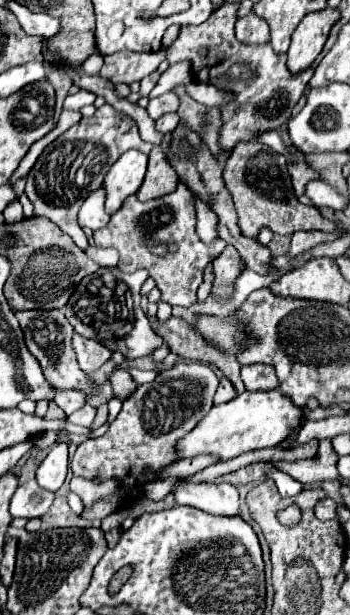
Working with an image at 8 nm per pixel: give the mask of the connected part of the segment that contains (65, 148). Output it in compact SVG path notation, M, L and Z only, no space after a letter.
M103 104L101 108L97 108L97 112L91 118L81 118L75 126L71 126L67 132L63 132L55 142L51 142L41 152L35 166L27 174L25 194L33 204L33 216L49 218L63 232L67 232L79 248L87 250L87 246L89 246L87 236L75 222L79 206L83 204L83 198L87 198L87 194L101 188L109 166L123 152L127 152L131 148L137 148L137 150L149 154L153 144L143 142L135 122L129 116L117 112L113 106Z

